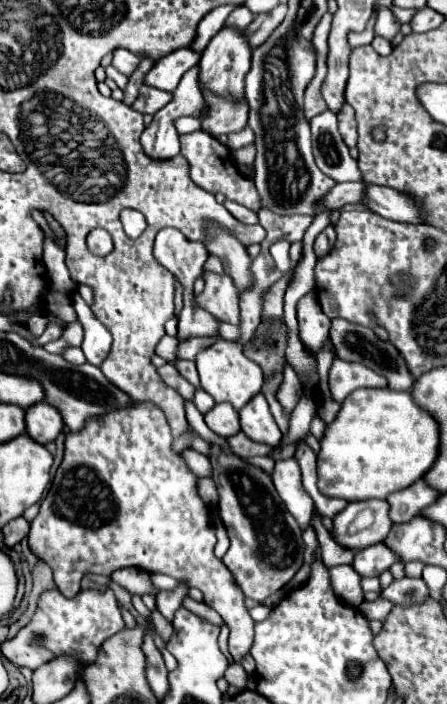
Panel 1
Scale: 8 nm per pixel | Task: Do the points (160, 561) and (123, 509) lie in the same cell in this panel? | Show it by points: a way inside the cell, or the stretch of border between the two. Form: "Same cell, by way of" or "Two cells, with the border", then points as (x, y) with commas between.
Same cell, by way of (161, 552)

